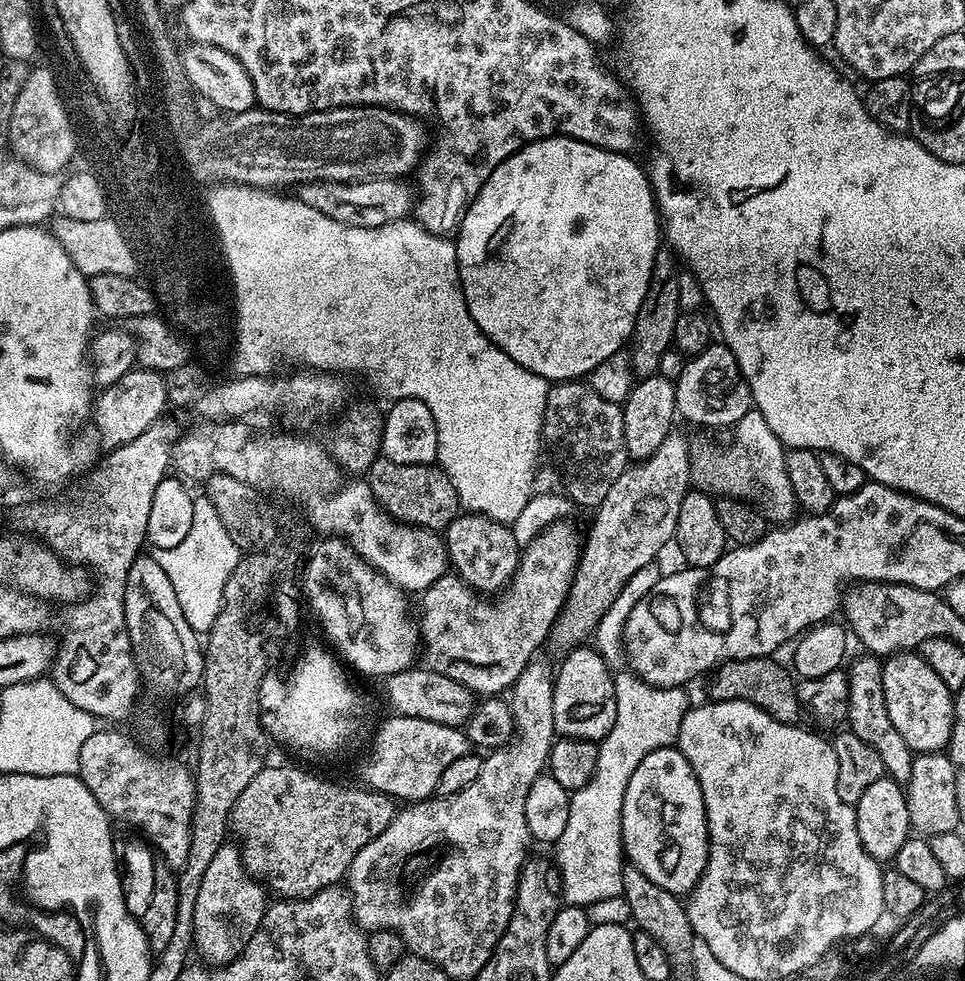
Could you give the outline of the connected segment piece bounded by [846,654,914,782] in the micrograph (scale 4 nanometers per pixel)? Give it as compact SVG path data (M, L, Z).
M864 654L861 660L856 660L852 668L847 669L848 685L850 686L850 698L848 699L847 727L862 742L866 742L882 758L884 771L893 780L906 782L910 778L912 769L912 749L906 746L906 742L894 730L888 713L888 703L884 693L884 666L877 657Z

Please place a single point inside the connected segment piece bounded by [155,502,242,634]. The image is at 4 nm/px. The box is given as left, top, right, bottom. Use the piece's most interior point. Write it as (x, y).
(199, 566)

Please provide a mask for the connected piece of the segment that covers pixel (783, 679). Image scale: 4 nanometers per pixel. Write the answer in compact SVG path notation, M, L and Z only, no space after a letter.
M759 656L745 660L725 660L711 673L712 681L708 684L708 692L713 701L745 700L758 706L766 714L770 714L783 724L799 725L802 702L796 693L797 681L793 673L776 661L776 658Z

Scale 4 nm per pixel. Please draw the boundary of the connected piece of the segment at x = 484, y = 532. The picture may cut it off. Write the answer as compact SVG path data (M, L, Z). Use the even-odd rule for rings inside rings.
M460 514L452 521L446 529L446 547L451 571L456 571L453 573L476 594L507 589L522 555L522 545L514 538L509 525L475 514Z

